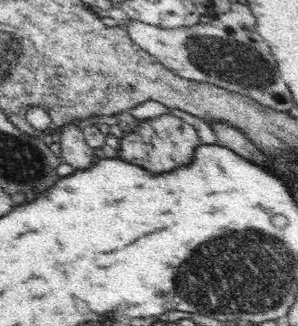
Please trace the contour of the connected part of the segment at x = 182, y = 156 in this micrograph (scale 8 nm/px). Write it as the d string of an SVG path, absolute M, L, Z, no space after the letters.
M162 116L156 120L144 120L138 130L132 134L126 134L120 138L120 146L117 155L122 157L124 162L142 166L151 174L164 174L172 168L180 168L192 160L194 148L200 144L200 138L194 127L186 124L184 120L176 116Z

